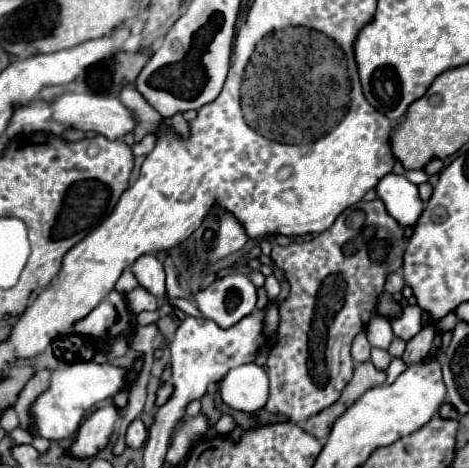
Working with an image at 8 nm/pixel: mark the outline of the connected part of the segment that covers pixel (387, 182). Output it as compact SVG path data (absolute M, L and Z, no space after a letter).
M386 174L376 186L376 194L384 202L388 214L404 228L414 226L424 210L418 186L404 174Z

